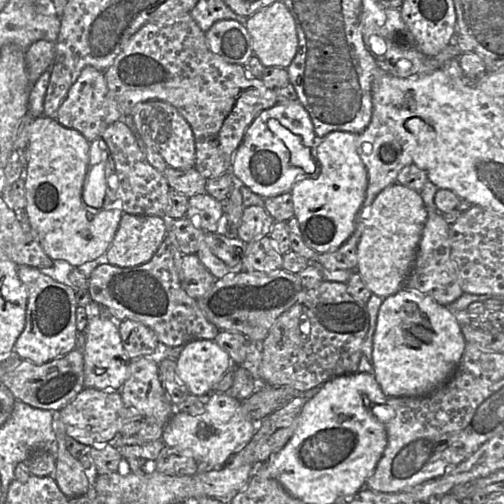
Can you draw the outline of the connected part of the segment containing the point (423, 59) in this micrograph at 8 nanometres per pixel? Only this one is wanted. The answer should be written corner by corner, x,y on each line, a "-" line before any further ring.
379,9
373,15
373,22
367,28
364,44
375,59
376,66
394,77
409,77
415,74
429,73
449,60
458,59
464,54
455,44
449,44
434,56
424,55
418,48
416,40
401,18
399,9

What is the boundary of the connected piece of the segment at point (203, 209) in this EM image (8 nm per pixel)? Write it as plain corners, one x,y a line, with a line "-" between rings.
208,193
189,197
186,217
205,231
216,232
223,213
220,202

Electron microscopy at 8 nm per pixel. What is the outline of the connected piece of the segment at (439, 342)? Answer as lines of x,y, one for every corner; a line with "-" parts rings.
403,288
383,299
373,335
374,376
387,397
420,398
445,385
464,353
466,341
454,314
430,296

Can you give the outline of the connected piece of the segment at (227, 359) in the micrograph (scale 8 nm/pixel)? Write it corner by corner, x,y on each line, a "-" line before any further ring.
192,340
182,346
182,350
176,359
176,375
188,389
191,395
199,398
207,398
215,389
223,376
231,368
232,359
214,340

